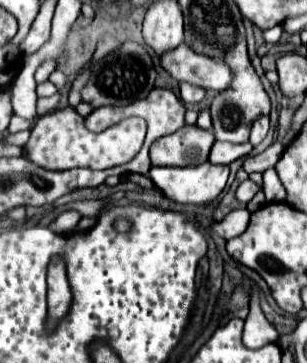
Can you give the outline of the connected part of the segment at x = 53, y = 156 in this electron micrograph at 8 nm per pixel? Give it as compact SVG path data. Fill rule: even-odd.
M66 107L48 115L42 115L32 127L30 139L24 145L24 157L32 159L44 169L110 169L130 161L142 147L146 135L146 123L140 117L130 117L122 121L122 129L106 129L102 133L92 133L84 125L84 117L76 113L74 107Z

